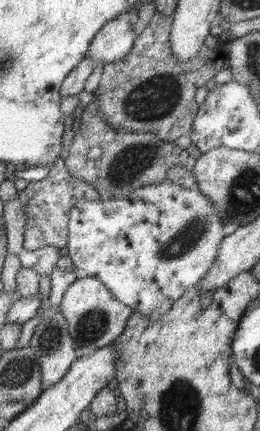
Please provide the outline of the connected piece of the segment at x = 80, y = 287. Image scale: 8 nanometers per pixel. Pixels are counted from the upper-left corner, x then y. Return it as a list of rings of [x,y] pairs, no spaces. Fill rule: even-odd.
[[[80,276],[64,292],[60,302],[60,313],[67,319],[67,332],[76,340],[78,348],[93,351],[109,346],[124,331],[127,319],[134,310],[119,302],[113,293],[98,278]]]

